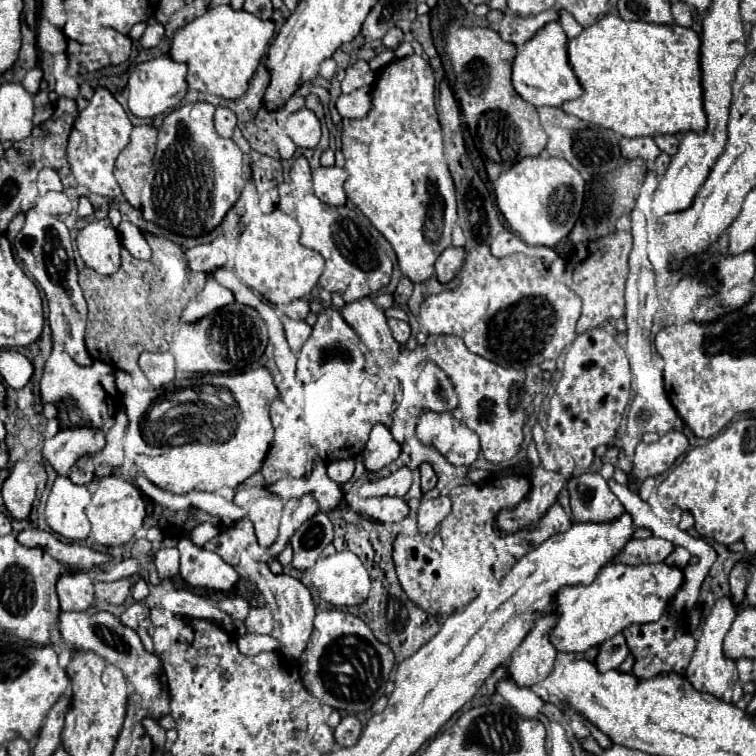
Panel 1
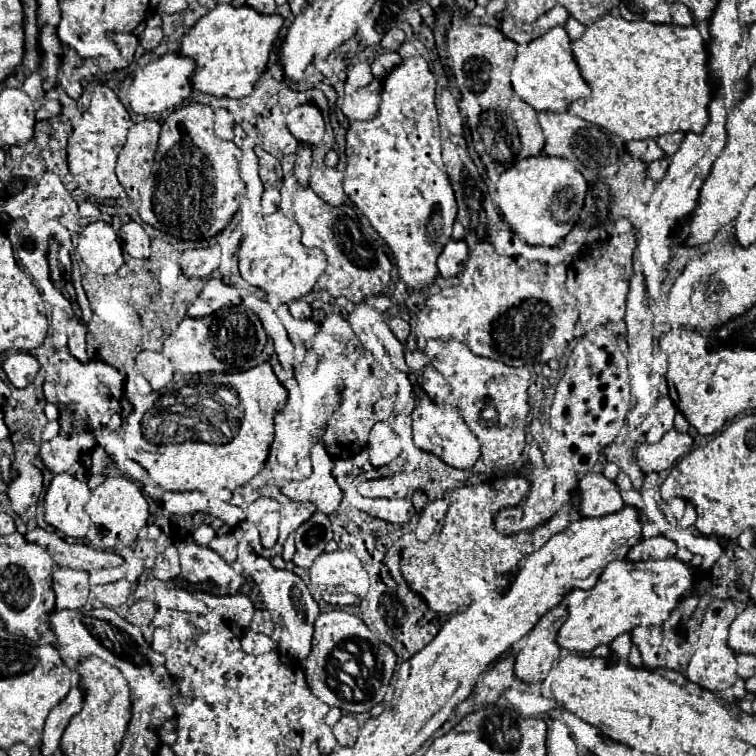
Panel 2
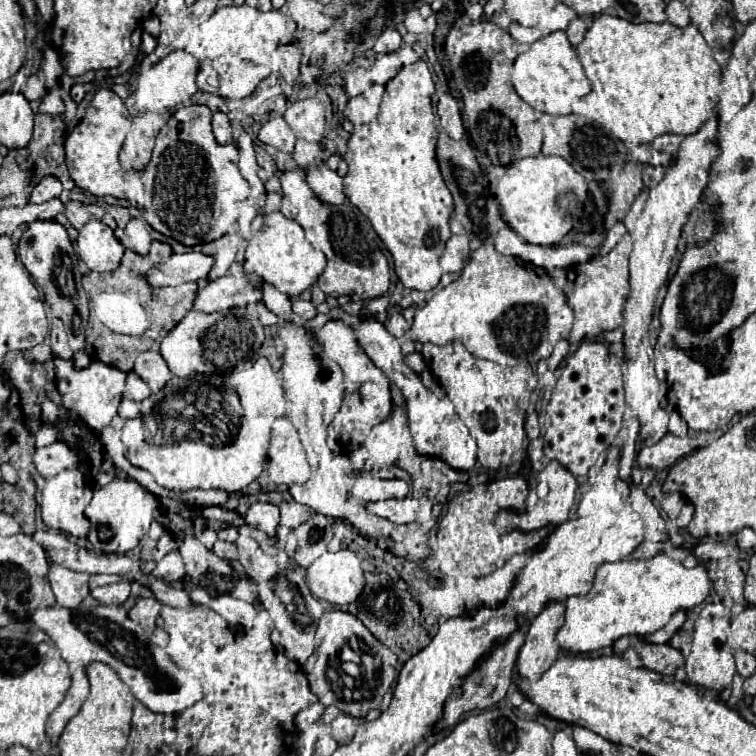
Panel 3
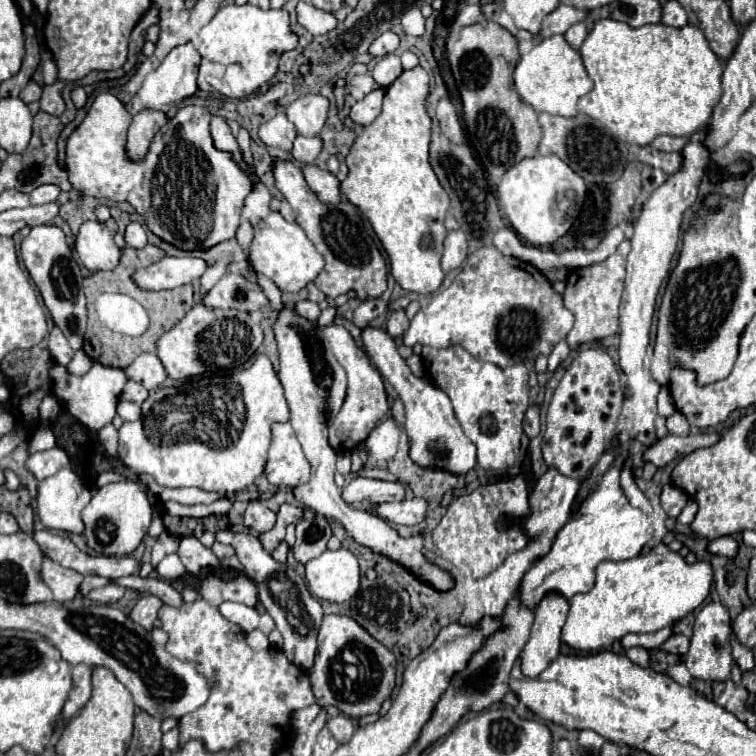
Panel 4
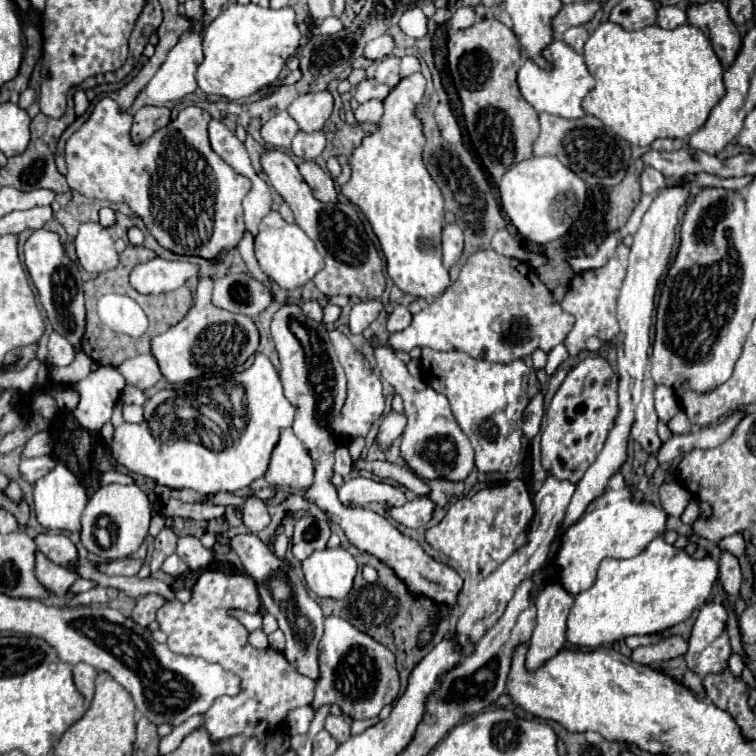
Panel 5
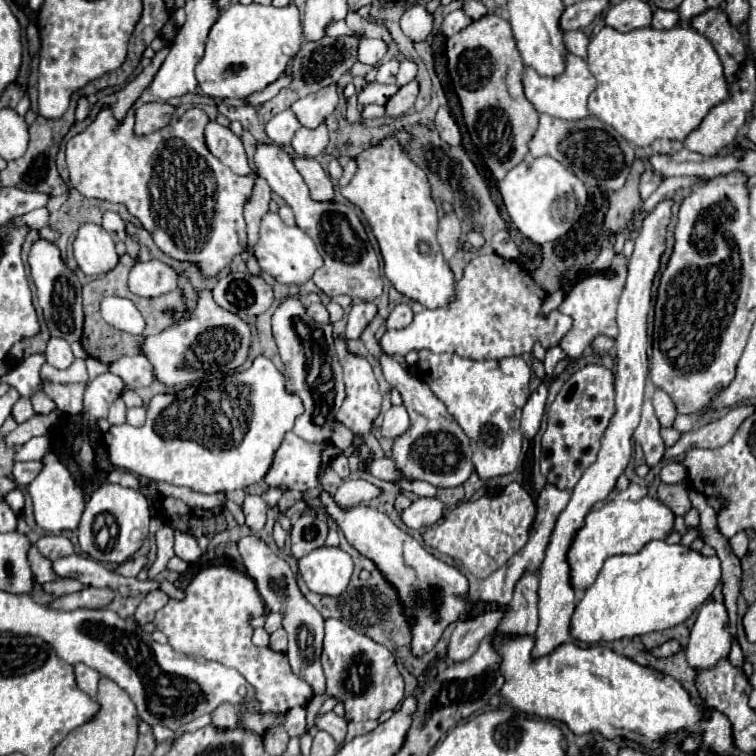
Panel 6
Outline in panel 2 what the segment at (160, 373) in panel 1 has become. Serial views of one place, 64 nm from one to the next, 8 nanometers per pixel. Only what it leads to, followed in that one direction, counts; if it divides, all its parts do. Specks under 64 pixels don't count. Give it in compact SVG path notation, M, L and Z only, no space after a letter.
M140 352L136 358L136 368L154 390L162 390L174 378L174 366L164 352Z

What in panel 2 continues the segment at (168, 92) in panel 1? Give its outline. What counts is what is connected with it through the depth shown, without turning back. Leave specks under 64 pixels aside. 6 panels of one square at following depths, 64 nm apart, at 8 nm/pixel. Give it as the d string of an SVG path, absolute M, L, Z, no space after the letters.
M164 54L152 62L140 66L132 76L132 88L128 92L130 110L138 116L156 116L164 110L170 110L182 104L190 96L190 74L194 70L192 60L178 54Z

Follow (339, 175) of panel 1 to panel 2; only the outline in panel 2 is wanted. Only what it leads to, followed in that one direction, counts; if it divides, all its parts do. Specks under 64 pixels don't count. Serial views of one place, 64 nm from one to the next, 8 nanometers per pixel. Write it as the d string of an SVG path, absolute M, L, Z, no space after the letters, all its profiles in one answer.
M318 166L312 170L310 178L310 188L320 196L330 206L340 206L344 202L344 172L338 168L328 168L328 166Z

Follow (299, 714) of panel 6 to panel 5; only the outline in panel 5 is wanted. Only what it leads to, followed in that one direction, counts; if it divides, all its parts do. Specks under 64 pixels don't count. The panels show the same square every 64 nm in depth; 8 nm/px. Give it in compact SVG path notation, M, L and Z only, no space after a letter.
M302 706L302 708L296 708L296 710L290 710L288 716L286 716L286 726L290 730L290 734L306 734L308 732L308 726L314 718L316 710L312 706Z

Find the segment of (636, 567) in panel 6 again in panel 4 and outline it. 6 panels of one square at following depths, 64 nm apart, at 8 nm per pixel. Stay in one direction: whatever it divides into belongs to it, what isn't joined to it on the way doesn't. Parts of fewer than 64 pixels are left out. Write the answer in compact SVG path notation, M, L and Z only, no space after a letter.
M656 542L652 552L622 562L600 562L596 568L596 584L588 594L576 594L570 598L568 620L562 628L562 642L574 650L596 652L606 650L622 636L630 632L656 632L668 624L678 622L688 612L696 610L710 593L712 568L708 562L686 564L678 552L670 552L664 542Z

